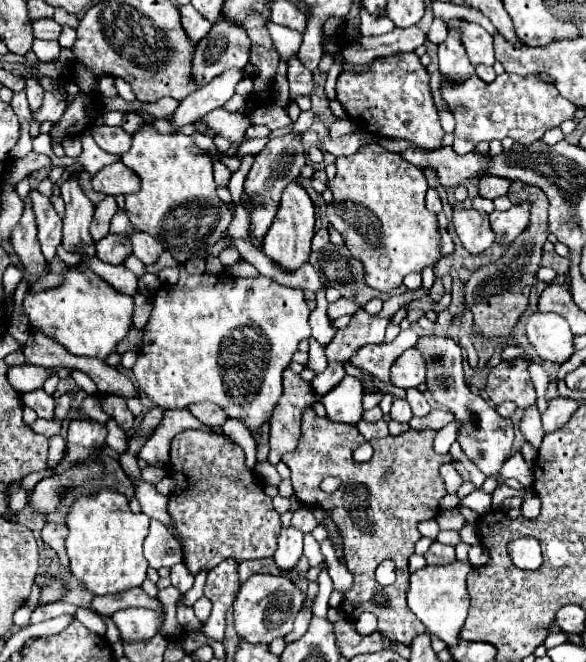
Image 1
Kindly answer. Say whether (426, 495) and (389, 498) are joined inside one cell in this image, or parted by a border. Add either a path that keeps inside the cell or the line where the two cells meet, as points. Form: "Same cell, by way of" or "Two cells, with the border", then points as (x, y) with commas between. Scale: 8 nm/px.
Same cell, by way of (408, 498)

